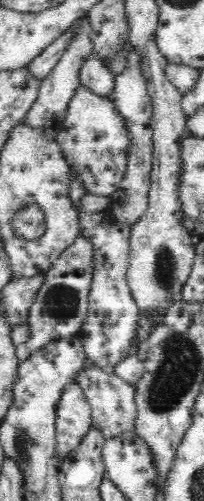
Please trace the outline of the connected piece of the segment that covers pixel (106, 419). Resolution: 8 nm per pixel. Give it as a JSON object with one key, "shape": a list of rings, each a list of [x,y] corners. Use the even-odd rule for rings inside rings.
{"shape":[[[88,366],[80,371],[75,379],[76,383],[83,389],[86,399],[91,405],[91,422],[105,439],[112,439],[116,435],[133,431],[137,416],[137,407],[133,395],[135,387],[124,379],[118,377],[114,370]]]}

